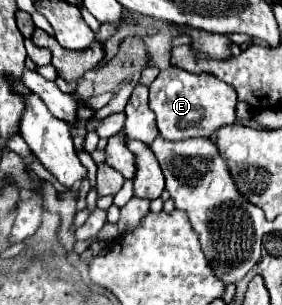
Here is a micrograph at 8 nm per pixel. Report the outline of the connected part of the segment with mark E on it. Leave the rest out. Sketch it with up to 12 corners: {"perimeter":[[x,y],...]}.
{"perimeter":[[171,65],[150,85],[160,137],[212,137],[236,91]]}

